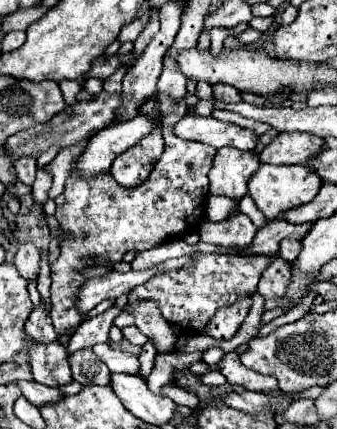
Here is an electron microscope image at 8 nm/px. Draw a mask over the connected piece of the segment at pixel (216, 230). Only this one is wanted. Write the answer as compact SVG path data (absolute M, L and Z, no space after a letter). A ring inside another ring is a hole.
M243 212L231 214L223 222L215 222L215 224L205 222L199 228L201 242L211 242L211 244L219 244L219 246L239 246L239 248L249 246L255 232L257 232L257 228L249 220L249 216Z

